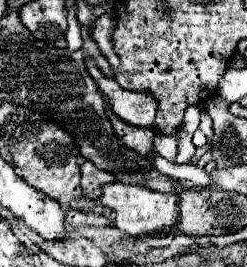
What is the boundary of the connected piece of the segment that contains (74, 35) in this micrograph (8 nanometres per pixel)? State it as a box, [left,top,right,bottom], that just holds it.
[66,20,82,50]

